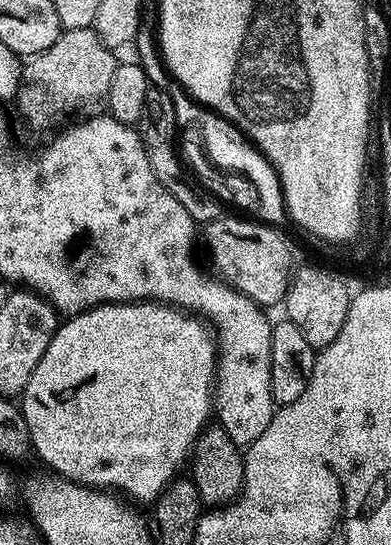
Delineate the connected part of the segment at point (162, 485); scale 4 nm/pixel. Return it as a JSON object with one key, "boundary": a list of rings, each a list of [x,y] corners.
{"boundary":[[[151,301],[103,303],[65,318],[22,392],[22,410],[34,455],[61,479],[107,489],[129,500],[137,499],[132,500],[137,504],[155,504],[183,472],[180,470],[185,470],[197,437],[214,415],[218,343],[207,329],[197,316],[168,303]]]}

